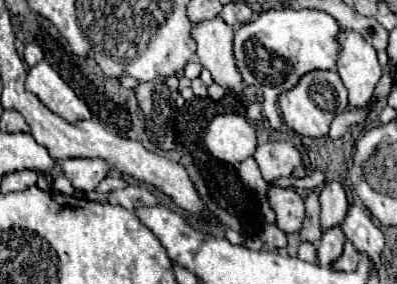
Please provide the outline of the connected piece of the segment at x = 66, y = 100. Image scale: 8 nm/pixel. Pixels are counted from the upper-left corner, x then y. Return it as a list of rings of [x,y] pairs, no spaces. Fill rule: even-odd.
[[[38,62],[28,70],[26,90],[36,94],[52,112],[66,118],[68,122],[92,118],[86,102],[74,94],[74,90],[48,62]]]

